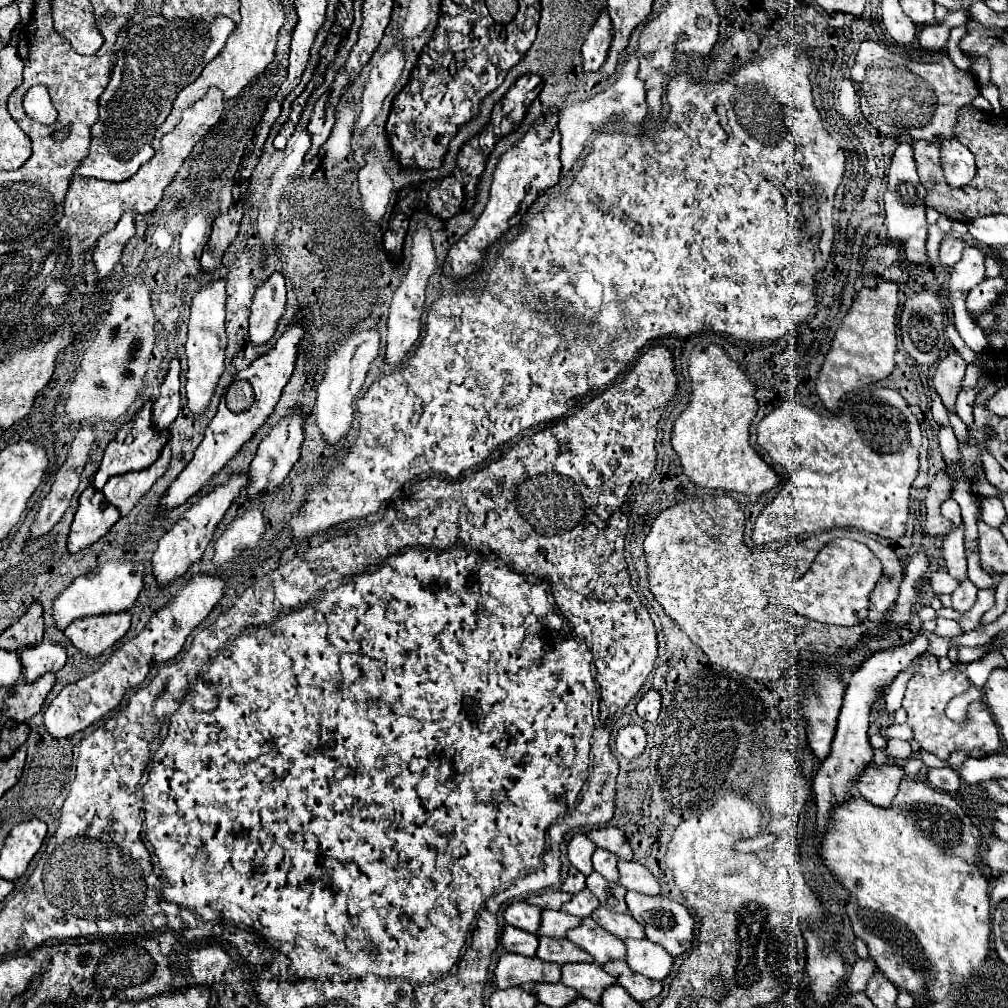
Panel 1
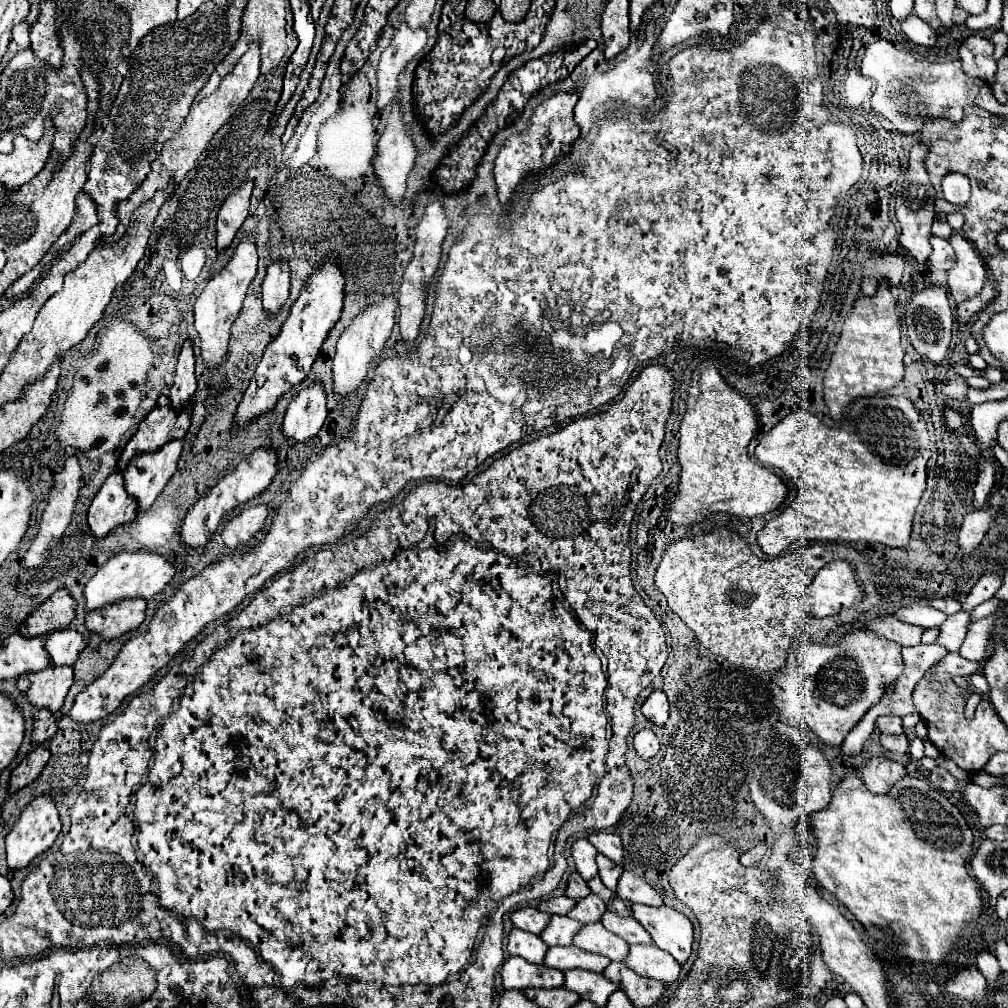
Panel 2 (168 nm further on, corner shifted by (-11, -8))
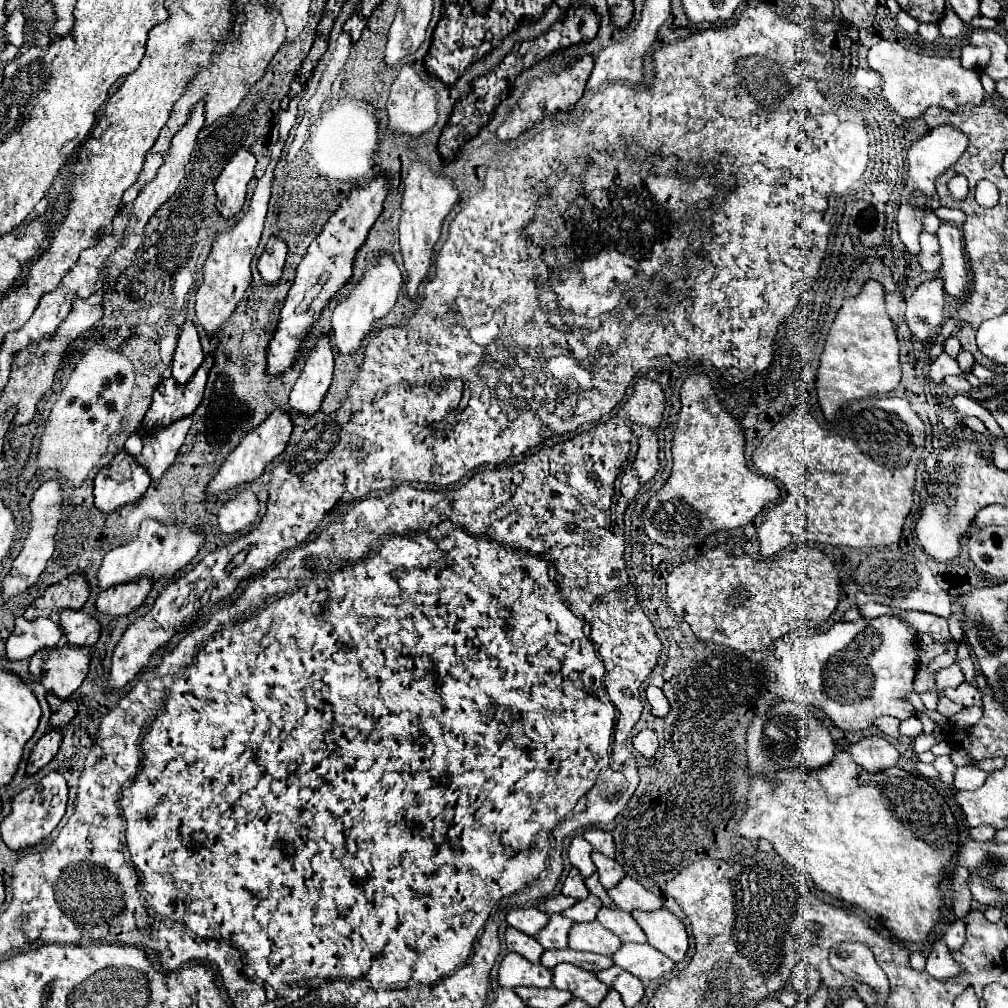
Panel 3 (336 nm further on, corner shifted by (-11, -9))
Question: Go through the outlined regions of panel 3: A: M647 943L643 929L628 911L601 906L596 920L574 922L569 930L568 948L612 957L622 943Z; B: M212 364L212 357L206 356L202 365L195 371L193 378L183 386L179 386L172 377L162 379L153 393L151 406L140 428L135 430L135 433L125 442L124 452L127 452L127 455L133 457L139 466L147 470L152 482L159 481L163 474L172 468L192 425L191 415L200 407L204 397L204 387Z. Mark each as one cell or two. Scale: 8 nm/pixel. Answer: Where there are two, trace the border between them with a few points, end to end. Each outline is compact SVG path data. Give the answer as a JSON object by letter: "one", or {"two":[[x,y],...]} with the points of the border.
{"A":{"two":[[596,920],[608,928],[622,942]]},"B":{"two":[[190,416],[176,419],[162,427],[140,428]]}}

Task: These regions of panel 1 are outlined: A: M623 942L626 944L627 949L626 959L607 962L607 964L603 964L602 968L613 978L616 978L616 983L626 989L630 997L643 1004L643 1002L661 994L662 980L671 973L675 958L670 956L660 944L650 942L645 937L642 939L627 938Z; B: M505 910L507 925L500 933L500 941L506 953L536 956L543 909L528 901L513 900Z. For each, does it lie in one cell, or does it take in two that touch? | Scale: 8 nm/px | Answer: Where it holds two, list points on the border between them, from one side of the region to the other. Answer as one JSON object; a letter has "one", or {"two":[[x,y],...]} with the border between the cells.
{"A":{"two":[[624,961],[641,975],[661,981]]},"B":{"two":[[507,925],[511,924],[529,933],[538,935]]}}

